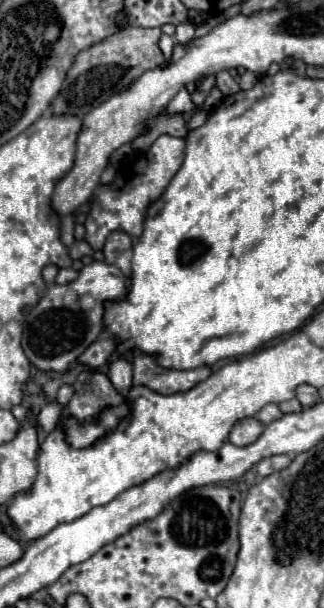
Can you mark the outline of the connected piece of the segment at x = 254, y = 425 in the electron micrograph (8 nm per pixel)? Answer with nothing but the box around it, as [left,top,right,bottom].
[229,417,263,447]

